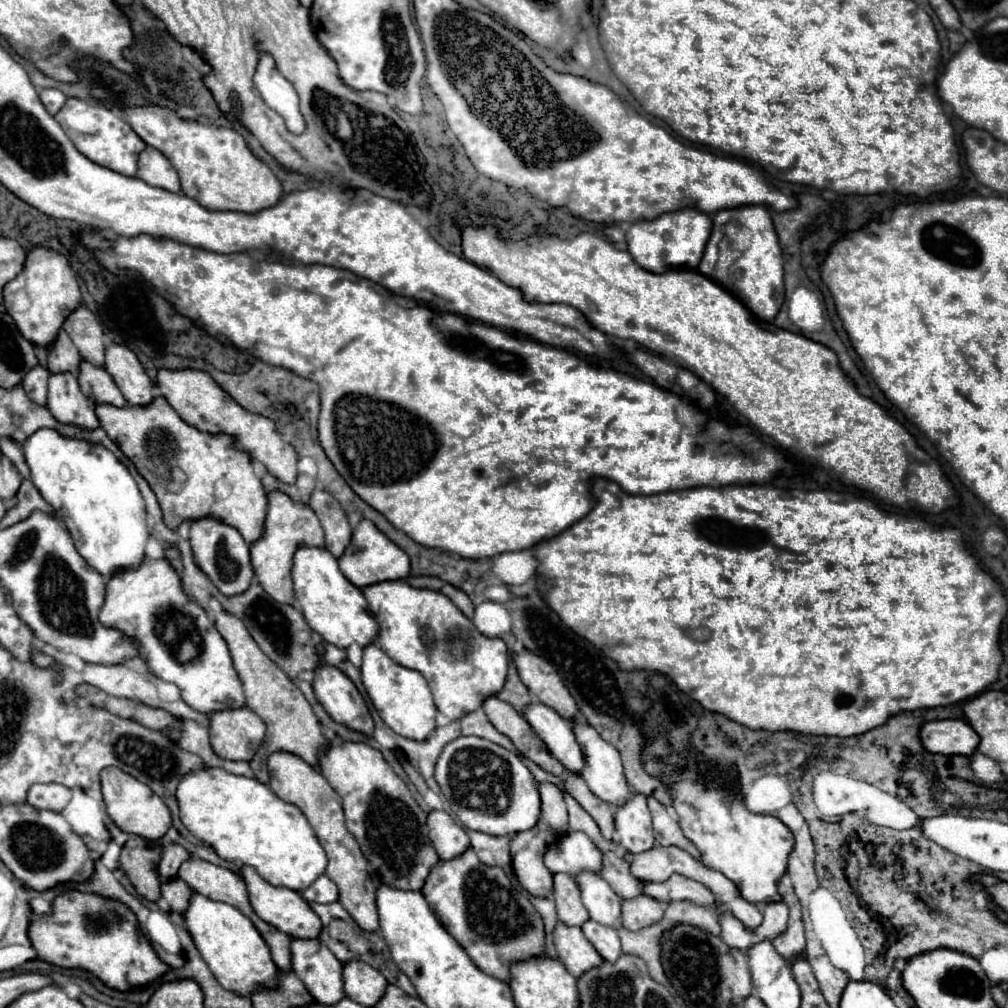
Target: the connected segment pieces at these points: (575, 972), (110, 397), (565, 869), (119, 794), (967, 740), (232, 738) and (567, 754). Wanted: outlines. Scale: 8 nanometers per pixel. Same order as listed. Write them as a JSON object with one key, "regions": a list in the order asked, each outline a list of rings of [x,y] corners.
{"regions":[[[[559,923],[553,931],[553,939],[561,963],[575,979],[581,977],[581,973],[595,969],[603,961],[603,957],[597,953],[597,949],[593,949],[579,927],[567,927]]],[[[83,361],[77,379],[81,391],[93,405],[117,405],[117,407],[127,405],[121,391],[117,389],[117,385],[113,383],[111,375],[105,369],[93,367],[91,363]]],[[[571,833],[559,837],[545,853],[545,867],[551,873],[567,873],[575,879],[579,873],[601,873],[603,853],[593,845],[585,833]]],[[[107,767],[101,771],[101,787],[103,787],[105,805],[107,805],[107,815],[113,819],[113,823],[121,831],[139,835],[139,837],[149,839],[149,841],[161,839],[169,831],[171,813],[169,813],[167,805],[147,785],[143,785],[135,777],[123,773],[117,767]]],[[[943,719],[943,721],[929,721],[919,731],[921,743],[929,753],[943,753],[943,755],[973,755],[979,737],[969,727],[967,721],[961,719]]],[[[251,709],[217,711],[209,719],[211,747],[219,757],[229,761],[253,759],[265,737],[265,723]]],[[[543,703],[529,705],[525,709],[525,719],[567,771],[581,773],[585,759],[569,721],[565,721],[561,715],[557,715],[551,707]]]]}

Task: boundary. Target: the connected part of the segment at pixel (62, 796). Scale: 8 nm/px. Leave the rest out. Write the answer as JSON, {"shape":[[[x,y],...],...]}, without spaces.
{"shape":[[[49,783],[49,785],[33,785],[27,795],[27,803],[35,809],[49,809],[49,811],[63,811],[71,801],[71,789]]]}

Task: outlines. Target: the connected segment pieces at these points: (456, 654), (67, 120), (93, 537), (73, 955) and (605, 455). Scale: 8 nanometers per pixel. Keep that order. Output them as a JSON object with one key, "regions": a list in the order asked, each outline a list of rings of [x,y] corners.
{"regions":[[[[399,579],[399,581],[383,581],[365,587],[363,595],[369,603],[369,611],[379,621],[381,631],[377,643],[381,643],[381,649],[399,665],[407,669],[415,669],[427,679],[437,709],[449,721],[457,721],[467,713],[481,709],[487,697],[497,695],[503,689],[507,681],[507,667],[509,667],[507,645],[501,639],[491,639],[481,635],[473,627],[473,623],[443,593],[431,589],[413,589],[411,585],[407,585],[407,581]]],[[[69,97],[65,105],[55,115],[57,123],[63,127],[67,137],[73,141],[79,153],[83,153],[93,163],[113,169],[121,175],[133,177],[137,171],[137,155],[143,151],[145,143],[137,137],[137,133],[109,107],[105,105],[91,105],[83,99]]],[[[39,429],[29,439],[25,439],[21,447],[27,465],[31,467],[33,485],[55,509],[55,513],[59,513],[61,521],[73,537],[73,543],[77,545],[77,551],[93,569],[97,569],[97,573],[111,577],[113,573],[117,573],[117,569],[137,569],[137,565],[145,561],[145,543],[151,535],[147,527],[145,501],[127,467],[109,449],[101,445],[91,445],[87,441],[61,437],[53,429]]],[[[65,891],[55,899],[51,917],[31,921],[29,939],[43,961],[65,969],[89,971],[117,991],[145,987],[169,971],[169,965],[157,957],[141,933],[133,911],[99,895]]],[[[99,229],[81,233],[81,245],[87,247],[89,251],[93,249],[93,257],[107,271],[121,275],[125,269],[129,273],[143,277],[155,293],[161,293],[161,297],[165,297],[165,301],[169,301],[173,309],[177,309],[177,313],[189,317],[197,327],[205,329],[211,337],[217,337],[217,341],[221,341],[223,345],[235,345],[237,349],[255,355],[267,365],[285,367],[301,377],[315,381],[321,387],[321,415],[319,415],[317,437],[325,455],[337,469],[337,473],[347,481],[347,485],[367,505],[371,505],[381,515],[385,515],[395,529],[403,531],[415,543],[425,547],[451,551],[465,559],[489,559],[497,553],[529,549],[539,541],[559,535],[561,531],[565,531],[569,525],[577,523],[581,517],[585,517],[591,511],[595,501],[591,495],[589,481],[593,477],[605,477],[609,481],[615,481],[623,491],[633,495],[637,493],[653,495],[653,493],[665,493],[665,491],[677,491],[677,489],[689,489],[701,485],[721,487],[721,485],[747,483],[747,481],[765,483],[781,471],[785,471],[787,475],[793,473],[793,465],[785,461],[781,453],[761,443],[747,427],[733,429],[723,421],[709,421],[709,417],[701,413],[695,405],[691,405],[689,401],[681,399],[671,391],[663,391],[651,383],[639,381],[615,369],[587,365],[583,359],[579,359],[577,355],[565,349],[541,345],[530,338],[519,337],[503,329],[483,325],[479,321],[467,321],[461,315],[431,311],[429,307],[423,307],[395,293],[389,293],[385,287],[369,279],[357,277],[355,273],[349,273],[345,269],[335,269],[327,265],[299,265],[299,263],[293,265],[271,259],[255,261],[251,259],[249,253],[221,255],[173,239],[157,239],[149,235],[107,239]]]]}

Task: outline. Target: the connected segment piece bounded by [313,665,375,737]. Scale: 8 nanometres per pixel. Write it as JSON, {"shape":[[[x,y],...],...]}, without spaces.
{"shape":[[[321,665],[315,669],[315,679],[313,679],[313,689],[317,695],[317,701],[323,705],[323,709],[329,713],[329,717],[353,731],[365,733],[367,737],[373,737],[373,719],[371,713],[365,705],[365,699],[345,677],[335,667]]]}

